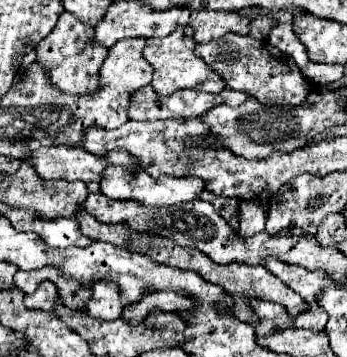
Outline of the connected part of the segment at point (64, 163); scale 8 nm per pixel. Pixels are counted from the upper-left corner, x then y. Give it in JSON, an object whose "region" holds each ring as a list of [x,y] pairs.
{"region":[[[50,146],[38,148],[26,158],[30,166],[34,166],[36,174],[44,180],[82,180],[82,182],[100,182],[100,170],[104,166],[116,162],[118,166],[138,166],[134,158],[128,158],[124,152],[108,154],[108,158],[98,158],[88,154],[84,148],[76,148],[72,152],[70,146]]]}

